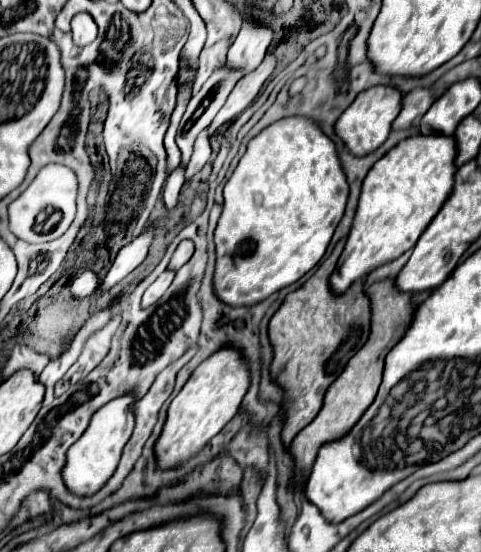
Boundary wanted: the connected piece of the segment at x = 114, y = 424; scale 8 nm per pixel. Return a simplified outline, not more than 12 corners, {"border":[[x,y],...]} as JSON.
{"border":[[134,394],[94,412],[70,446],[64,482],[90,496],[106,484],[136,424]]}

